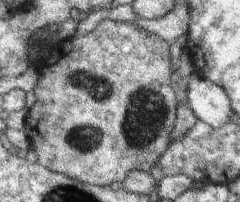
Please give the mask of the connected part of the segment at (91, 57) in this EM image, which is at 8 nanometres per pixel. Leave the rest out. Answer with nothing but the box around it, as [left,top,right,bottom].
[23,19,178,186]

